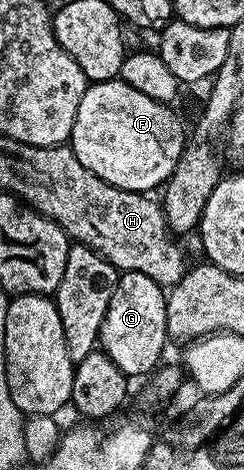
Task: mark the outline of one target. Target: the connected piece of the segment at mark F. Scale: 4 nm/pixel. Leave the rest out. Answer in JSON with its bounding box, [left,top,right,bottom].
[69,79,185,193]

